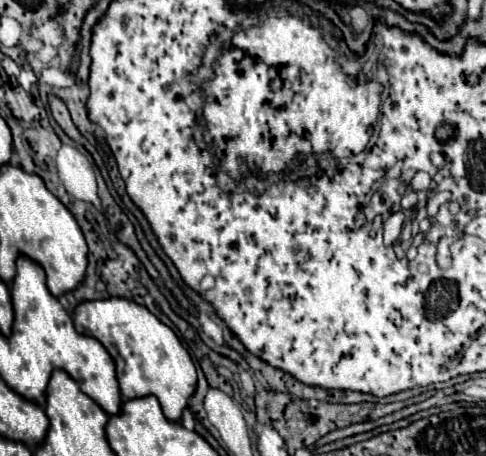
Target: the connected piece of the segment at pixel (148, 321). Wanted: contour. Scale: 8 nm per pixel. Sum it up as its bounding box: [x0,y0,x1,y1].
[74,297,196,421]

